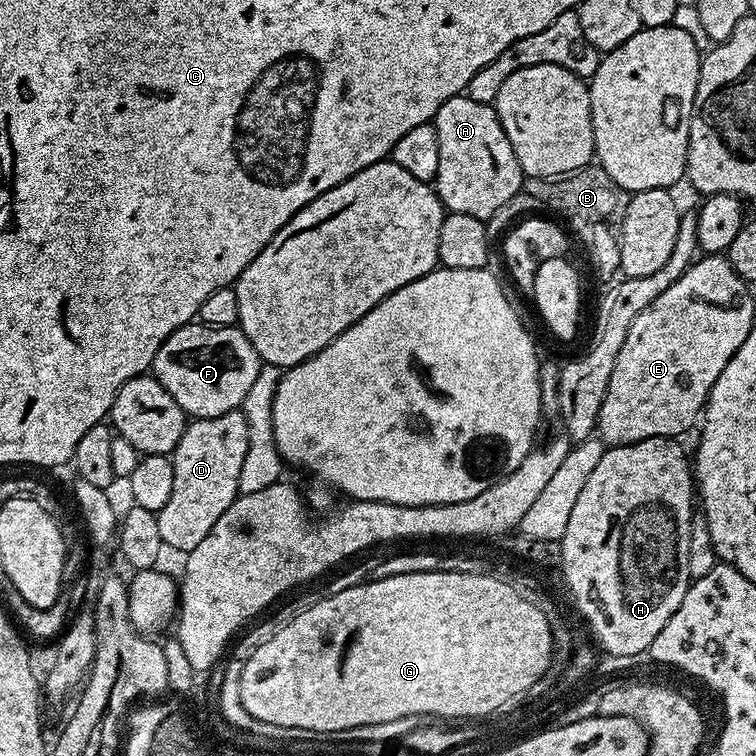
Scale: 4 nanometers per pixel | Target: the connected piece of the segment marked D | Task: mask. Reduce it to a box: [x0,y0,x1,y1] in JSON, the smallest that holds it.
[156,410,247,554]

